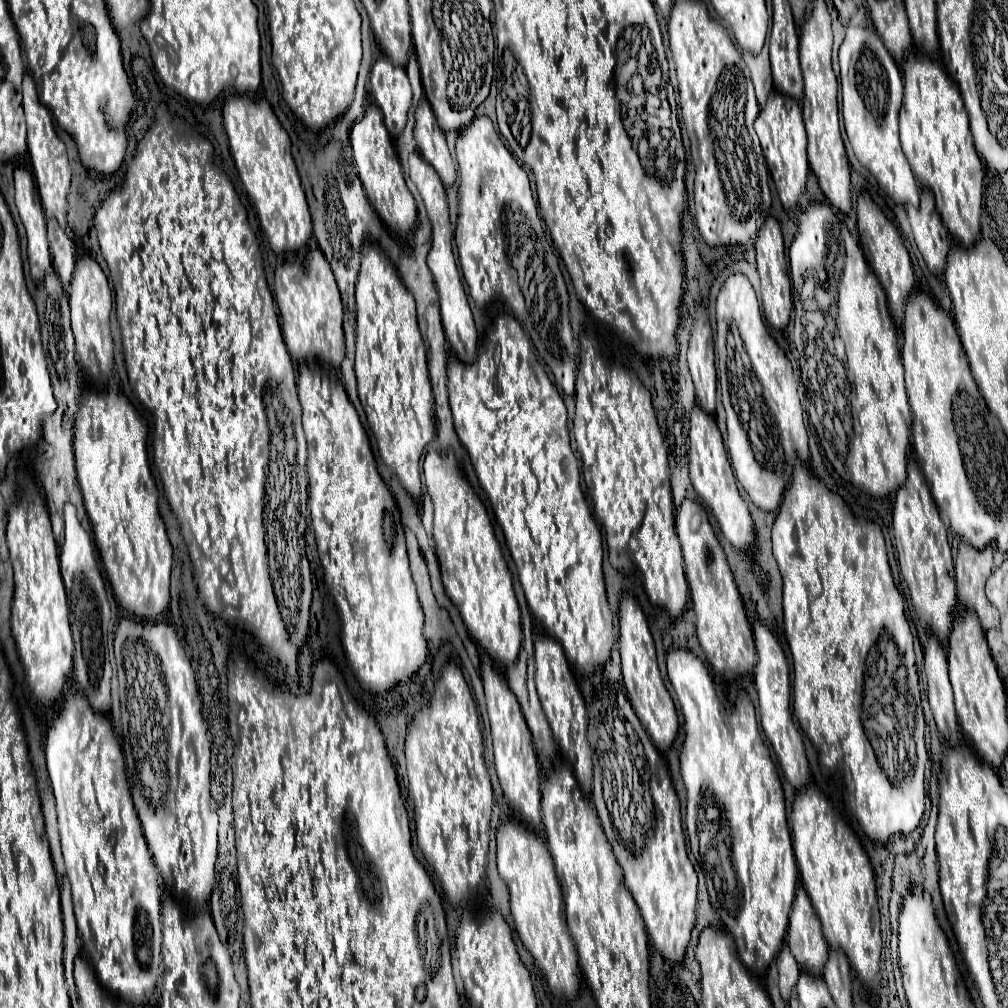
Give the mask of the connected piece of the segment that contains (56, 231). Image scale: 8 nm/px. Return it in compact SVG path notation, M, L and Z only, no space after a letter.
M48 219L48 239L50 239L54 269L56 269L58 277L60 277L60 281L62 281L64 289L68 289L72 273L74 273L74 263L76 263L74 243L68 239L64 229L54 219Z

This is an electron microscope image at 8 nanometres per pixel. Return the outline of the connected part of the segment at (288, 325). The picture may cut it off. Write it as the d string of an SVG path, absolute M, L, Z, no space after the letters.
M312 247L302 261L280 265L276 269L274 295L280 309L282 335L292 359L318 357L326 363L330 361L332 367L338 367L344 359L344 305L334 281L334 273L326 257L322 257L322 251Z

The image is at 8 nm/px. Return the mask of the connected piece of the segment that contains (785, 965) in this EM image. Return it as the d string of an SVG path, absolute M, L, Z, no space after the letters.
M786 943L782 945L782 951L780 951L776 963L778 963L778 971L780 971L780 993L782 993L782 999L788 1001L790 991L792 991L792 987L794 987L796 981L798 981L800 967L798 967L798 963L794 961L794 955L790 953L790 949L788 949Z

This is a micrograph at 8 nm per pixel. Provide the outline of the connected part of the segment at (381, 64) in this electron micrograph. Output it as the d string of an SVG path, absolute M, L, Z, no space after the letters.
M380 57L370 73L370 93L384 113L384 123L392 137L406 127L408 109L412 105L412 89L404 67L396 67L388 57Z

